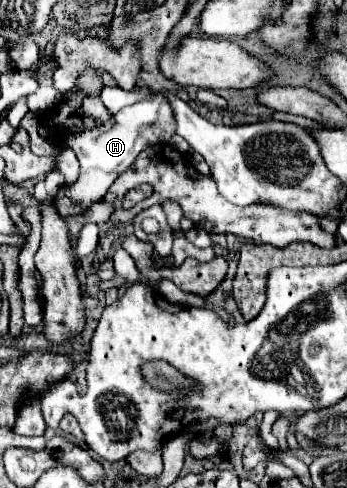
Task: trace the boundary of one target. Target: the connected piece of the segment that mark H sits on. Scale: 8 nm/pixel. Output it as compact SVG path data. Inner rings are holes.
M153 93L151 97L141 99L131 107L123 107L109 121L93 129L83 129L77 133L63 135L63 143L75 151L81 171L75 183L59 189L55 197L59 213L63 217L77 217L83 215L91 205L101 203L113 181L135 163L137 155L153 143L167 143L167 139L175 135L175 127L177 123L169 101L165 99L163 93Z

